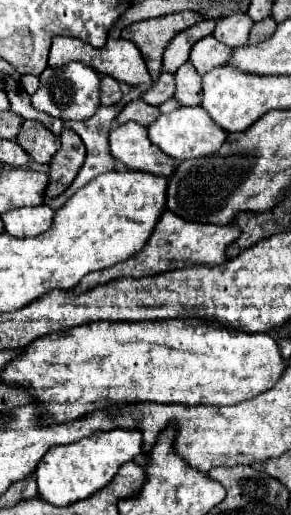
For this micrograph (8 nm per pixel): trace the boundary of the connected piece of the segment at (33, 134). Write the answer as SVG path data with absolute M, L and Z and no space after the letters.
M24 121L16 141L38 163L48 163L60 147L60 139L34 121Z

